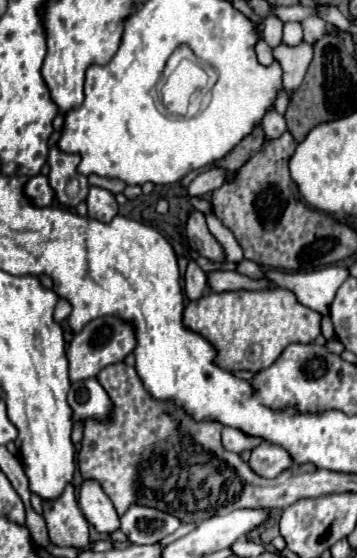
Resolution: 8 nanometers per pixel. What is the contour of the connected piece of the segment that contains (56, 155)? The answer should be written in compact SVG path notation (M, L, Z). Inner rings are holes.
M52 147L50 153L48 153L48 165L50 165L50 175L48 175L48 181L56 193L56 199L60 205L68 207L68 209L74 209L80 201L86 199L88 195L88 177L80 175L78 173L78 163L80 163L80 157L78 155L70 155L70 153L62 153L58 147ZM76 177L80 181L80 193L76 197L68 197L64 193L64 187L68 183L68 179Z

